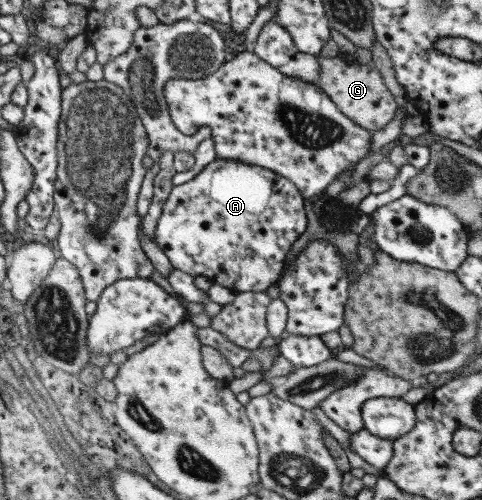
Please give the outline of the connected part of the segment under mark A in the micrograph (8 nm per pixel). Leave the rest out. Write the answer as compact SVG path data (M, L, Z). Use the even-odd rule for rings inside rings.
M218 158L211 162L211 164L208 164L195 178L189 180L189 182L184 182L171 189L167 200L164 202L162 214L156 226L155 241L177 270L182 270L184 273L194 276L194 278L196 276L205 276L213 285L224 286L236 294L263 292L272 284L277 283L282 276L287 253L291 250L292 244L307 230L307 224L309 222L305 213L305 198L303 198L300 190L288 178L257 165L248 165L239 161Z

